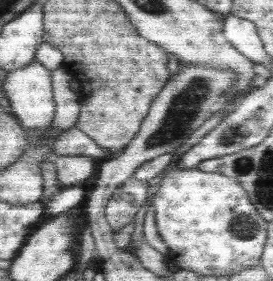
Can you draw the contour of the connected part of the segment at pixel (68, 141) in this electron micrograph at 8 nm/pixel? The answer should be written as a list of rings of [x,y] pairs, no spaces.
[[[76,126],[62,133],[54,143],[55,158],[59,156],[91,156],[91,158],[107,159],[117,156],[117,154],[121,154],[121,152],[113,153],[102,149]]]

